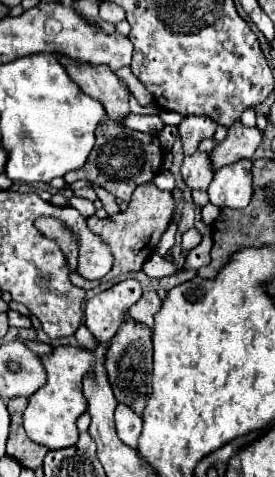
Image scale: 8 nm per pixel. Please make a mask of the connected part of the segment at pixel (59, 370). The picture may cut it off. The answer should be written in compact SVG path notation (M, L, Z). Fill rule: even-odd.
M61 345L51 355L41 357L47 371L47 385L29 397L29 405L23 413L23 427L31 441L45 445L49 451L73 447L77 443L77 419L87 411L87 399L83 395L83 377L93 369L93 353L81 347Z

